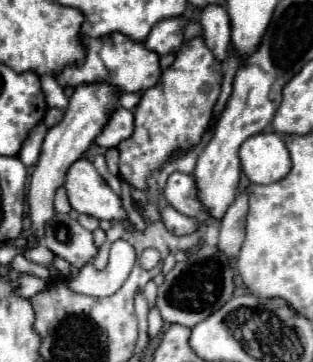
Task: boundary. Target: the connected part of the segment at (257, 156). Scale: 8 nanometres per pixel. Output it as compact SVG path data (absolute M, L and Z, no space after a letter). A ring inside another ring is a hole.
M274 131L258 133L244 141L240 161L250 183L274 183L290 171L290 153L282 137Z

